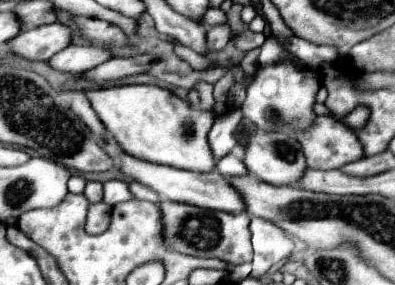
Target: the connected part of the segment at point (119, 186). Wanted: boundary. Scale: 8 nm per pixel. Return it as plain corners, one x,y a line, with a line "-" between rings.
123,180
103,182
103,188
105,188
103,202
109,204
109,206
115,206
115,204
127,202
127,200
133,200
133,196
131,196
131,192
129,192
129,184
123,182

